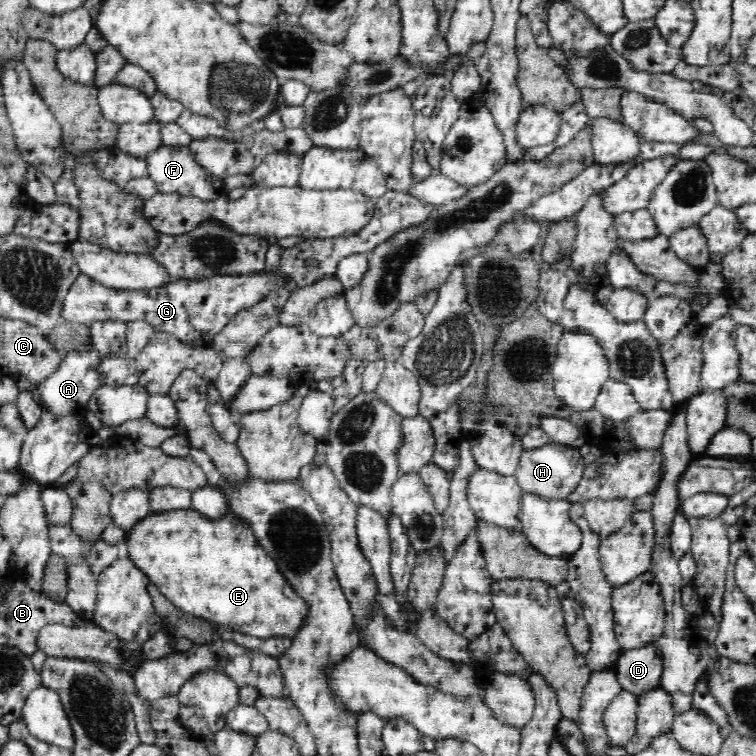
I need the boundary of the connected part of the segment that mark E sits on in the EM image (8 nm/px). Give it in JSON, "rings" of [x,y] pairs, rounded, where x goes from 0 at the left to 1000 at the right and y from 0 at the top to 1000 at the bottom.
{"rings":[[[251,672],[247,676],[228,677],[214,680],[214,683],[196,683],[188,690],[176,696],[172,709],[173,724],[169,734],[181,746],[181,750],[187,751],[198,763],[200,770],[212,778],[212,783],[217,788],[228,794],[235,804],[239,804],[243,810],[251,810],[258,816],[270,817],[270,820],[283,820],[283,823],[299,828],[300,835],[311,833],[312,836],[335,841],[337,845],[384,845],[386,848],[398,839],[403,825],[409,823],[409,817],[413,815],[413,799],[384,772],[384,769],[376,762],[372,753],[368,751],[365,743],[362,743],[362,739],[341,720],[339,708],[331,698],[331,694],[323,688],[316,688],[312,683],[299,680],[288,688],[280,688]]]}

